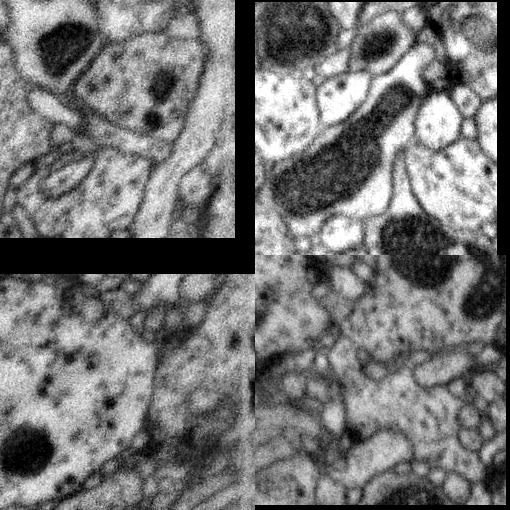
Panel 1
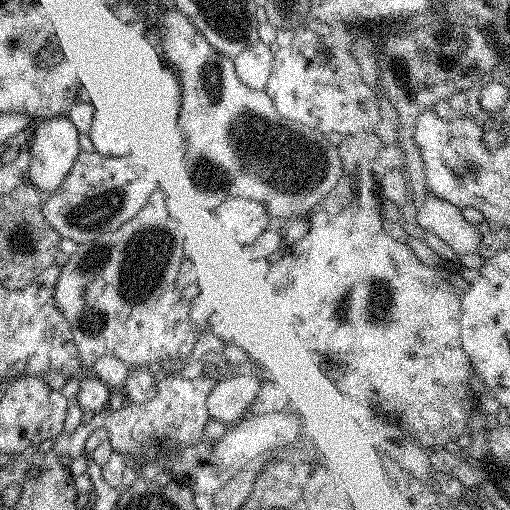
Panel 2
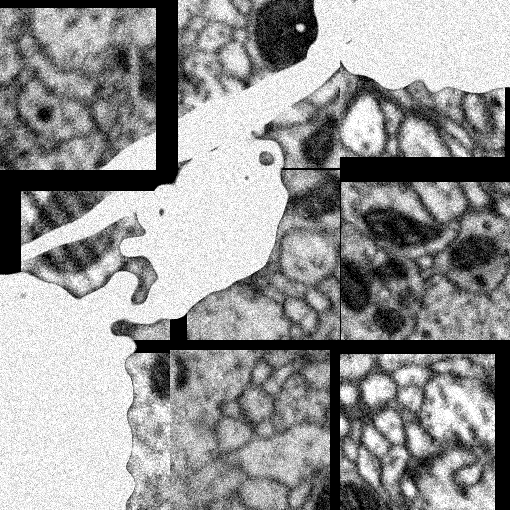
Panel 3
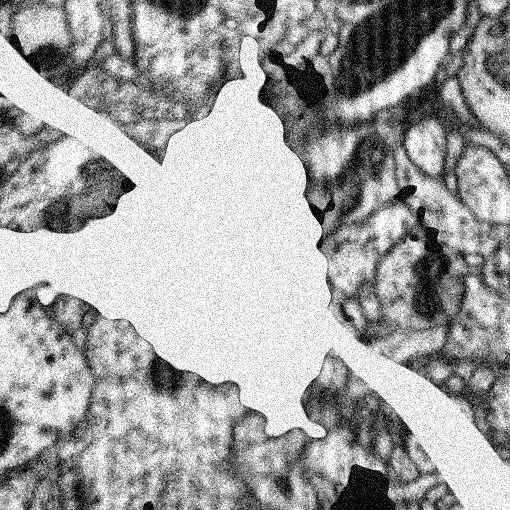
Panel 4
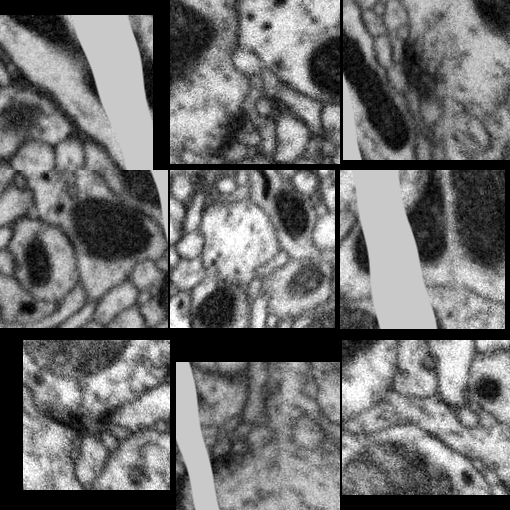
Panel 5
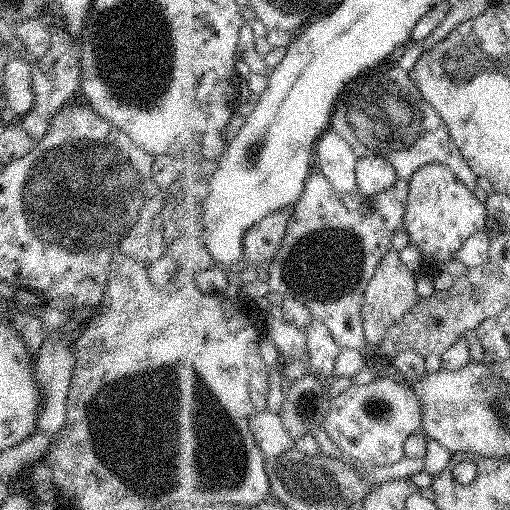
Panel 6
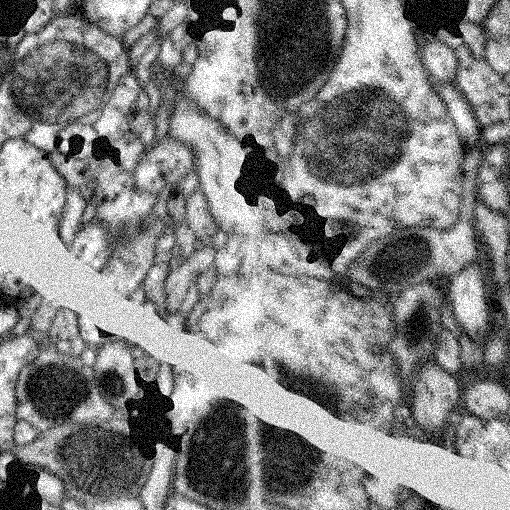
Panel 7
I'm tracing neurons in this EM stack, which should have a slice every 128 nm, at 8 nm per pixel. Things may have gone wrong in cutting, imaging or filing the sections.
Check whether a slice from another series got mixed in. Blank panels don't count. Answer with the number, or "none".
none

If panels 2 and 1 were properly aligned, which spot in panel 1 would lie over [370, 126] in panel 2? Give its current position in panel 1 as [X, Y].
[214, 141]

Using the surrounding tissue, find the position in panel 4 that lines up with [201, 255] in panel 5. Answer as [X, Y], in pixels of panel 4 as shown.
[397, 476]

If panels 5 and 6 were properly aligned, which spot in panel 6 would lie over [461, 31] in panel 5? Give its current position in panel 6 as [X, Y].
[176, 68]

